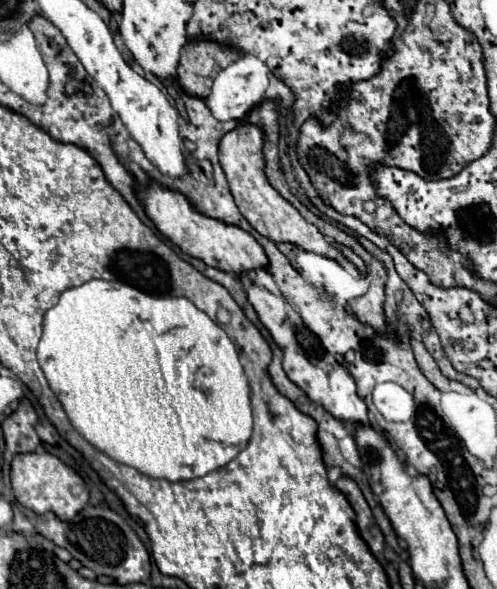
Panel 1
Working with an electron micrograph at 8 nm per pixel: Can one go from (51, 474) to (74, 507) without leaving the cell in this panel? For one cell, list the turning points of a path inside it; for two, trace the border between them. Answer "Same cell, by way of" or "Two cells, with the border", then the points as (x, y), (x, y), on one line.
Same cell, by way of (62, 490)

